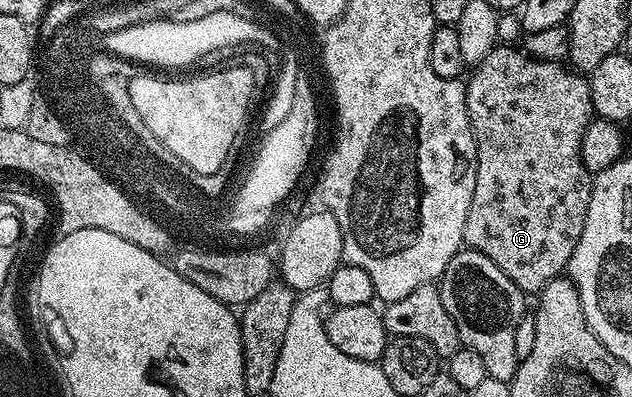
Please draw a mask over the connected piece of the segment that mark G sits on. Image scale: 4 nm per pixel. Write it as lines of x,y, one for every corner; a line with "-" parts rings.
496,46
490,53
486,53
486,57
482,57
480,63
471,68
472,76
470,76
470,71
466,79
464,89
466,109
470,117
472,136
476,142
476,180
474,181
474,197
470,197
470,213
466,213
464,242
471,250
486,253
486,257
490,257
490,261
494,261
494,265
498,265
498,269
502,269
502,273
506,273
506,277
510,277
510,281
514,281
514,285
518,285
520,291
539,293
543,291
547,283
565,274
574,249
578,245
578,237
582,237
582,225
586,225
586,209
590,209
590,193
594,175
582,161
582,137
588,126
592,124
594,112
590,85
581,72
569,69
563,62
551,63
533,59
527,51
519,46
516,47

